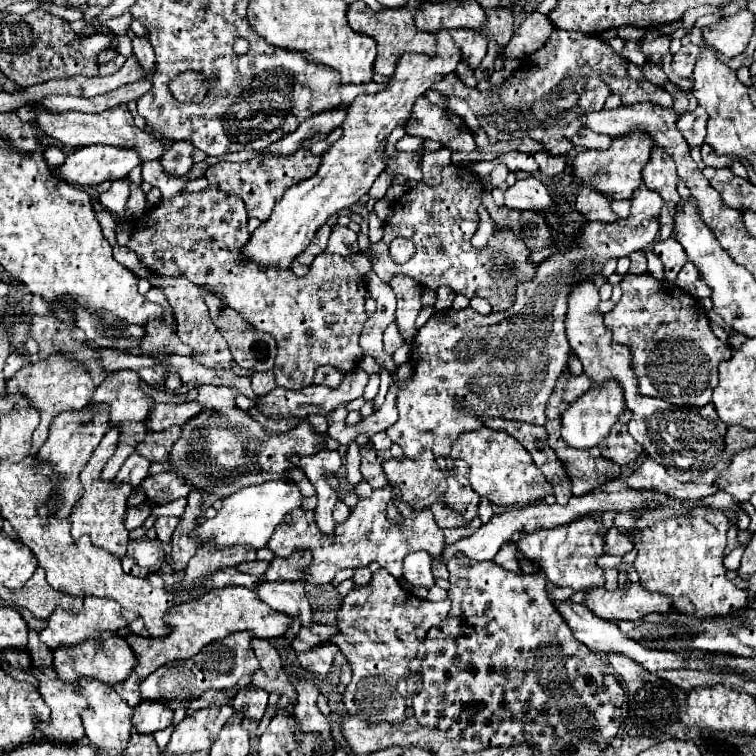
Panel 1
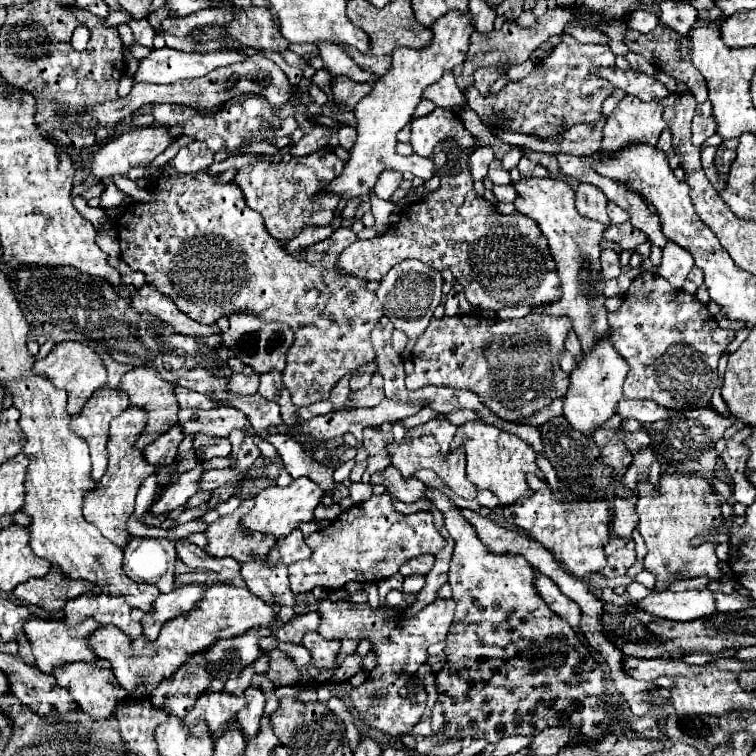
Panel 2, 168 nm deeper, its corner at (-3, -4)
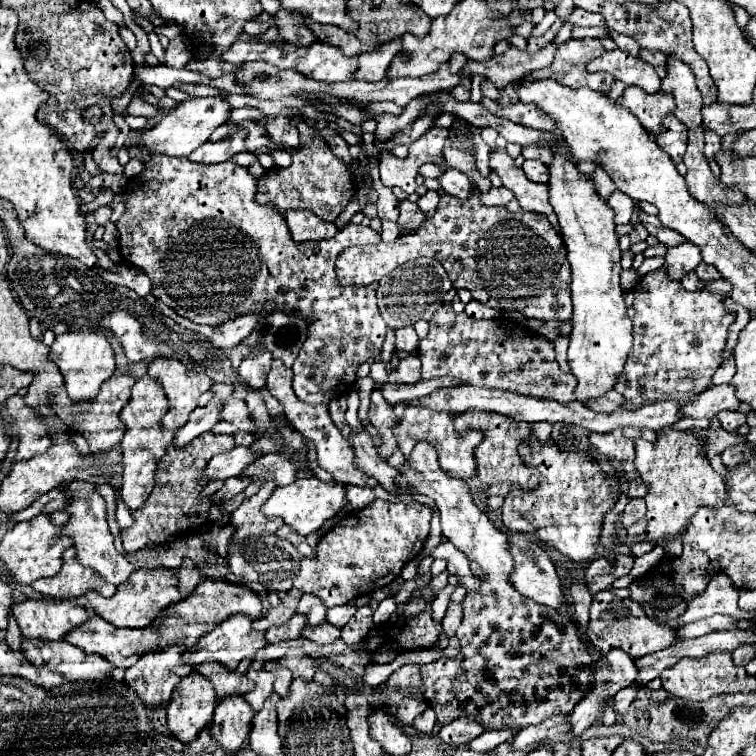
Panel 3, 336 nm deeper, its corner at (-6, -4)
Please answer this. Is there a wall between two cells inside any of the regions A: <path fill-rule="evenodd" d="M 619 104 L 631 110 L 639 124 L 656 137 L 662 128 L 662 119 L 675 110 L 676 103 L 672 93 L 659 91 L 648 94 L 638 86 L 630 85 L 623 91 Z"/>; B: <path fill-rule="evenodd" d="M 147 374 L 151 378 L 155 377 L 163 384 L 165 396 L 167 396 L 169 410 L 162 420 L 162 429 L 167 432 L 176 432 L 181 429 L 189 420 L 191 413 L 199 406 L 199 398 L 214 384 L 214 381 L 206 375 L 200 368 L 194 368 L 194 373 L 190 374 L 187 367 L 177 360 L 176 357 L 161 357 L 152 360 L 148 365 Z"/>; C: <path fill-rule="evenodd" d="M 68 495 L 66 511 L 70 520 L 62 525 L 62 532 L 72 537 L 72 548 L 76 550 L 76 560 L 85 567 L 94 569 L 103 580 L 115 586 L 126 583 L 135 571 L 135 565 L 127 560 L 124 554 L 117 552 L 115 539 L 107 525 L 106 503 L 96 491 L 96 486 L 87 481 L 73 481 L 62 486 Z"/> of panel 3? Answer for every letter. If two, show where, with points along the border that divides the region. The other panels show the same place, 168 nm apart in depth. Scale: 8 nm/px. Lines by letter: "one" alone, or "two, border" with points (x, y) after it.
A: one
B: one
C: one

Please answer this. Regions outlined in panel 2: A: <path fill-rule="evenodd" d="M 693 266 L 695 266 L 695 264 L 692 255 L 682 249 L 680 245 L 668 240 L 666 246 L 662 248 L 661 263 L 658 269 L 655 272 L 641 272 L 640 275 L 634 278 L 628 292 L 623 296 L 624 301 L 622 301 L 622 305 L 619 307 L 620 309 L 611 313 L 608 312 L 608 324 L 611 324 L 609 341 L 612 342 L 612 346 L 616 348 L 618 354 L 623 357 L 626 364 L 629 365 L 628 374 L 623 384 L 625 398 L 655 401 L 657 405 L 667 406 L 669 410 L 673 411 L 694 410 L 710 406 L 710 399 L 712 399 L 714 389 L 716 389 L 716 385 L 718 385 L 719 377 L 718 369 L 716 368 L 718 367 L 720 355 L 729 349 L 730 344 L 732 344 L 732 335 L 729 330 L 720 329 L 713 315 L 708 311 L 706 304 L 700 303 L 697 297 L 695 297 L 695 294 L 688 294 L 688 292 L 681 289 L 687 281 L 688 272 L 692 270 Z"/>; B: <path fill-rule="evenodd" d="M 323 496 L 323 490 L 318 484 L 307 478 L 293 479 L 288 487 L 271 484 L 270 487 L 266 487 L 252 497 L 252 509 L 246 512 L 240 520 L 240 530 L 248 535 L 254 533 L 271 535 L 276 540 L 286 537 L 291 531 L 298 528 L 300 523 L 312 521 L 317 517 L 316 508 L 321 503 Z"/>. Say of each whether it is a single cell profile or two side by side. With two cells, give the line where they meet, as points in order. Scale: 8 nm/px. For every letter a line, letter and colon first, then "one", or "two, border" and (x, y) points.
A: two, border (656, 271), (674, 287), (680, 288)
B: one

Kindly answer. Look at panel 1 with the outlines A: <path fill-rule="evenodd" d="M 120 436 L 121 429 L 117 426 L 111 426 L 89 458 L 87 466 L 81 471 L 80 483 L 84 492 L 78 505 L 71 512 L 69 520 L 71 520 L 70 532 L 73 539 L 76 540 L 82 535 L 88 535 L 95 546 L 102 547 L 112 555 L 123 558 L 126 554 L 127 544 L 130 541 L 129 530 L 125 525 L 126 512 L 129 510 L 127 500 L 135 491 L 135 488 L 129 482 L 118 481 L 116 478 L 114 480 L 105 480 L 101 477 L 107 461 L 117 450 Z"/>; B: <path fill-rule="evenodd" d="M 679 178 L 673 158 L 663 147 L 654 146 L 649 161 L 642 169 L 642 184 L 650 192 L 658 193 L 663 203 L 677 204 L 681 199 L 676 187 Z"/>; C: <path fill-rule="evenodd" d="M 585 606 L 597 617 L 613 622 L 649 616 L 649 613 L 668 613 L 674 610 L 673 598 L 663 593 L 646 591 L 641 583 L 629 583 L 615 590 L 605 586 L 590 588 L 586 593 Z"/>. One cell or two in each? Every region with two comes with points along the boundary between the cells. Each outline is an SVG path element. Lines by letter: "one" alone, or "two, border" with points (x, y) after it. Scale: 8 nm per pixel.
A: one
B: one
C: one

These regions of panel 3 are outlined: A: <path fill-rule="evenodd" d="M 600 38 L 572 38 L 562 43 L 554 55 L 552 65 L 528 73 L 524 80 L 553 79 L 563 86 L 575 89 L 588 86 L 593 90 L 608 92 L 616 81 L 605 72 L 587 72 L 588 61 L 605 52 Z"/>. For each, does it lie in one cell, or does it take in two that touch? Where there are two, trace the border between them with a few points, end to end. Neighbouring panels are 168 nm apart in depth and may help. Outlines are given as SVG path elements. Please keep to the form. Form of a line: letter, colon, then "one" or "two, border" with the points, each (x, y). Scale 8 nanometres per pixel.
A: one

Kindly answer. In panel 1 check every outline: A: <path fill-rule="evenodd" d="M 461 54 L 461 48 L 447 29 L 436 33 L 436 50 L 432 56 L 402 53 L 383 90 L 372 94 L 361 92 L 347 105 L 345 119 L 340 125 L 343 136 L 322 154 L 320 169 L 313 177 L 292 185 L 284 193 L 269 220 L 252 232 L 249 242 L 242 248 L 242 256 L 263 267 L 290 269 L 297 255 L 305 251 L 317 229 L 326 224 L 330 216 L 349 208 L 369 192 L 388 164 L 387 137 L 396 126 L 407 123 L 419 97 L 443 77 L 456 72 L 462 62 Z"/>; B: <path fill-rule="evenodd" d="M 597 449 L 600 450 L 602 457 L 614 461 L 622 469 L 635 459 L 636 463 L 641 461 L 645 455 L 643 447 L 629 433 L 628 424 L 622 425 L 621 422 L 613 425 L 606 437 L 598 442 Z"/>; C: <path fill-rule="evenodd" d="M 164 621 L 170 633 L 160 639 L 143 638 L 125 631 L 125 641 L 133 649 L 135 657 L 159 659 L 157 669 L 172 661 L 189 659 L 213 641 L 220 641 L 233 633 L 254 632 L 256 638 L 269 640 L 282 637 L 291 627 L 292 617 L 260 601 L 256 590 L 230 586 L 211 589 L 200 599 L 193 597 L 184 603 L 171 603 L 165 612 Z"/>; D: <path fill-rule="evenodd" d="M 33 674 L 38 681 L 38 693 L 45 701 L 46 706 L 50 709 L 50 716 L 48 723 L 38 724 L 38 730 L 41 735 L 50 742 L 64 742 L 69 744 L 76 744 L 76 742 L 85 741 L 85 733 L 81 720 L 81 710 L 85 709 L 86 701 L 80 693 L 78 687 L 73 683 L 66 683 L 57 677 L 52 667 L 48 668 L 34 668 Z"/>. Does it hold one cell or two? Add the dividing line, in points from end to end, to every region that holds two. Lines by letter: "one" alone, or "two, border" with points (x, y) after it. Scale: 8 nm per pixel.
A: one
B: one
C: one
D: one

